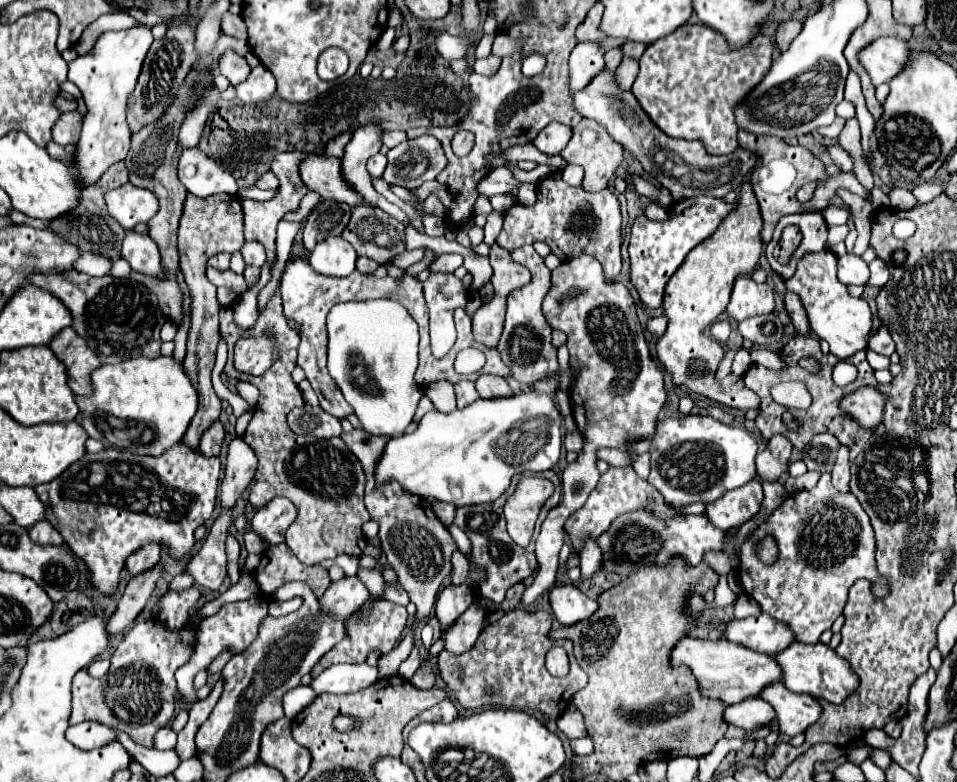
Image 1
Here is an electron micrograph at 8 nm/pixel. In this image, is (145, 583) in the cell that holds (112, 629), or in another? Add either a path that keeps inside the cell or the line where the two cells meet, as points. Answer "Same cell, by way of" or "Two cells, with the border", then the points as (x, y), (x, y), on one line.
Same cell, by way of (133, 607)

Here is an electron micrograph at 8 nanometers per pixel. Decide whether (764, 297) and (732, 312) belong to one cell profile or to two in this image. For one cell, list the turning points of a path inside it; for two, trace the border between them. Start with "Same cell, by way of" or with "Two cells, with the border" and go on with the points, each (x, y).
Same cell, by way of (741, 298)

